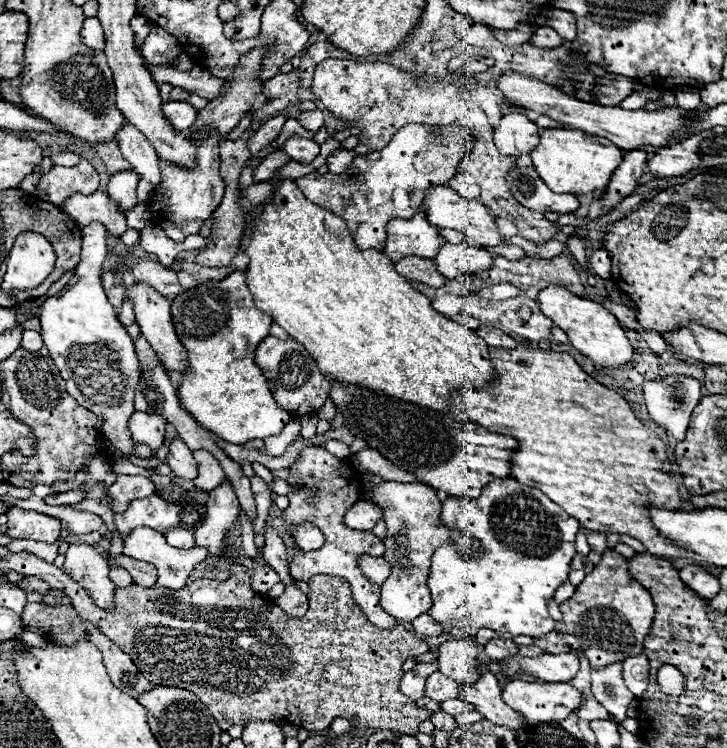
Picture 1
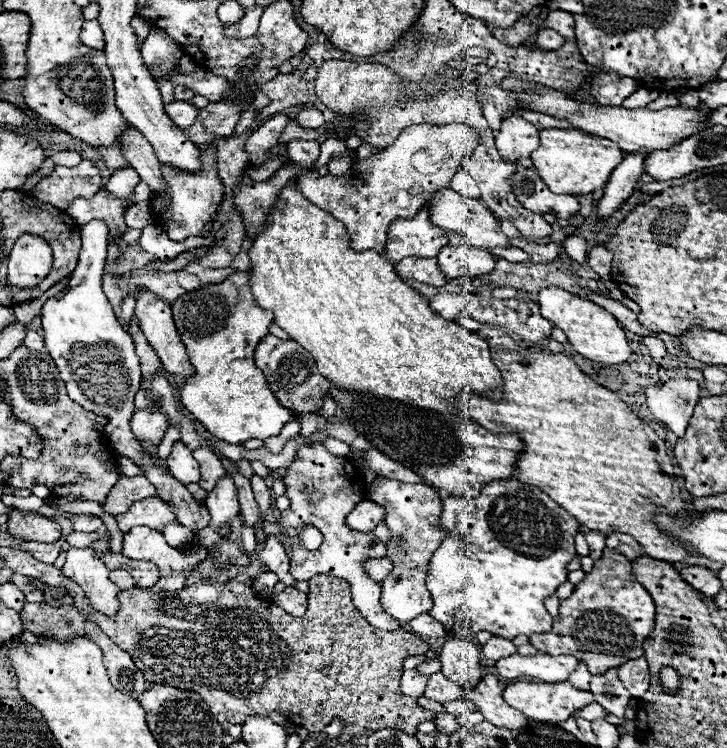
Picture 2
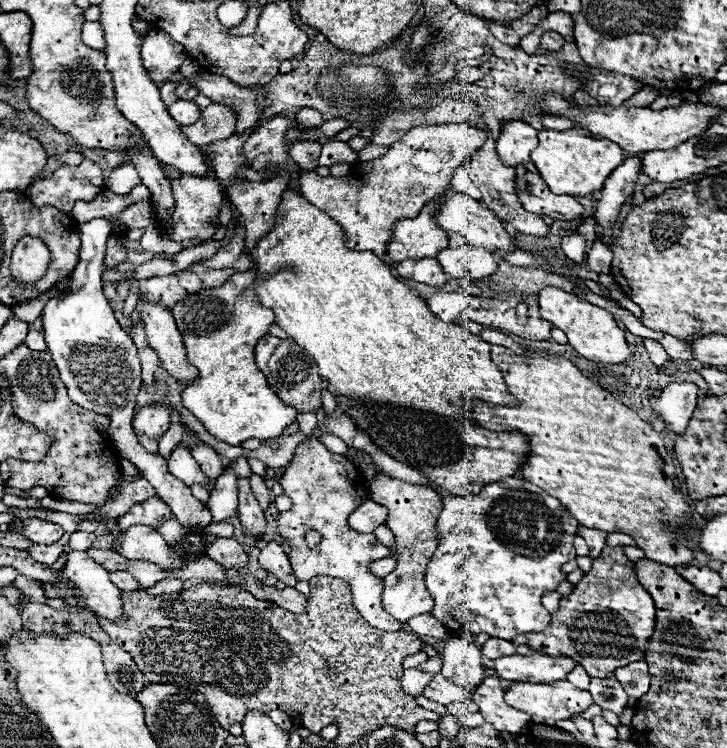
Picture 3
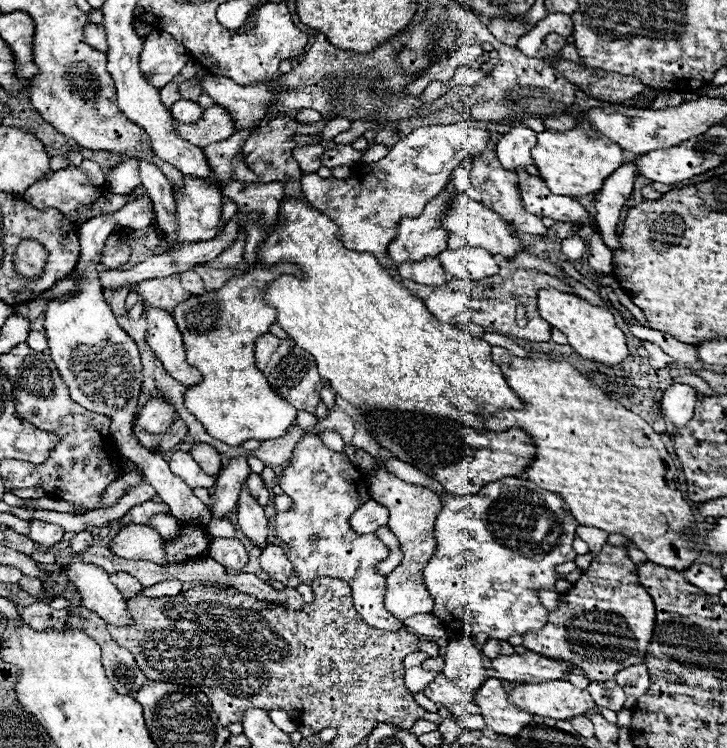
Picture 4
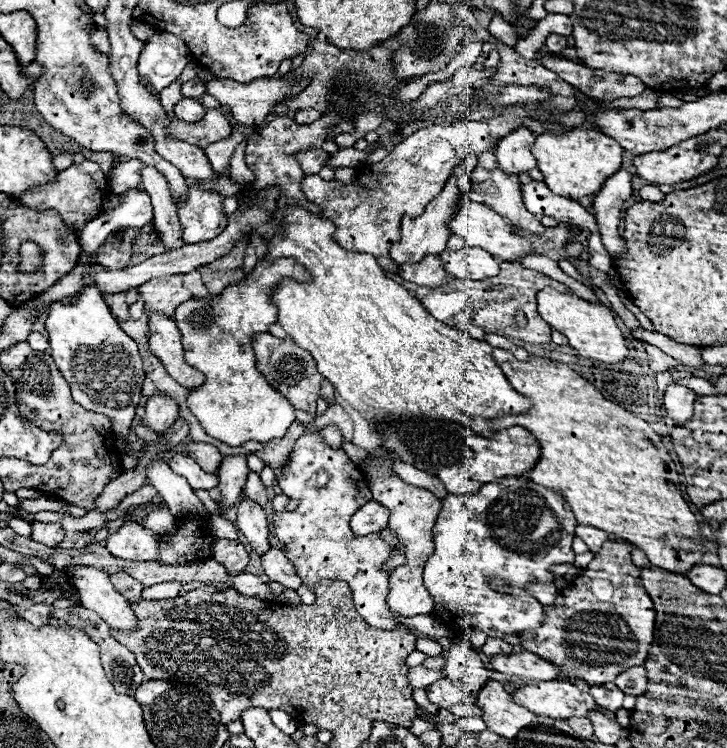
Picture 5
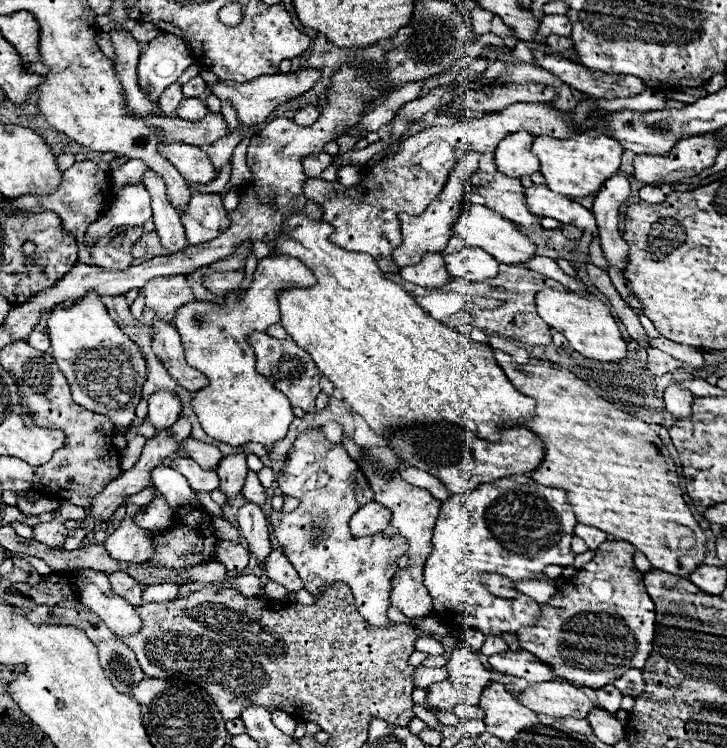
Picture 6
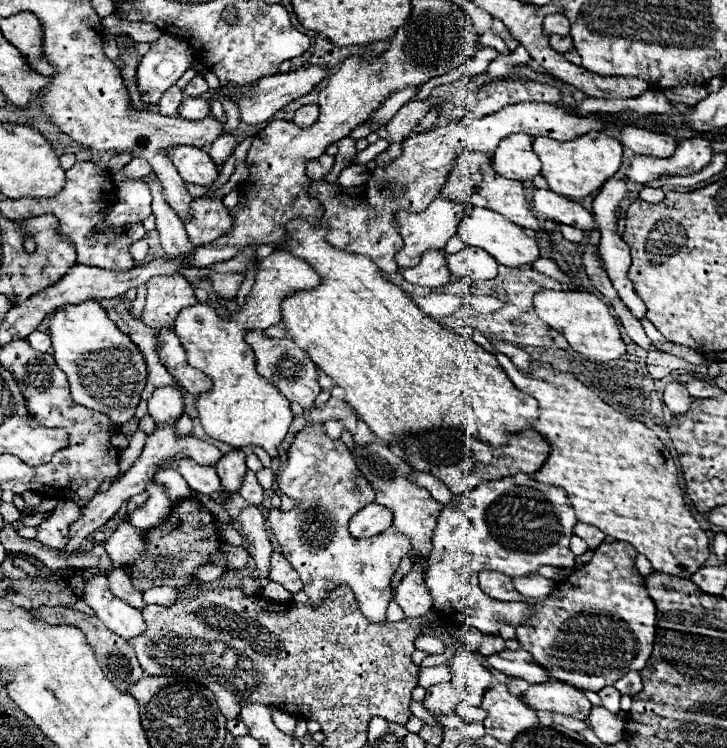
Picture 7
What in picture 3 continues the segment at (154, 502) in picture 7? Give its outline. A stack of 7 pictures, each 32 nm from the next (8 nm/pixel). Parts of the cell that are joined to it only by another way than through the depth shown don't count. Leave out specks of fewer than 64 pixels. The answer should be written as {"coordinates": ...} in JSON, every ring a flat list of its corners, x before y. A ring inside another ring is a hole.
{"coordinates":[[174,518,172,520,164,520,160,526,158,526,158,532,164,536,164,540,170,544,170,546,176,546,180,544,190,530,186,530,182,524,178,524]]}

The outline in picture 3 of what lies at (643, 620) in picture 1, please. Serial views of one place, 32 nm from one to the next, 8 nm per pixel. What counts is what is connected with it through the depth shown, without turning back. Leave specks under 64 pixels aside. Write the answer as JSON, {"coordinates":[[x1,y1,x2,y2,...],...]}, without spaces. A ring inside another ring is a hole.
{"coordinates":[[620,546,604,548,602,556,594,560,592,570,574,586,572,596,560,600,560,608,552,614,550,628,528,638,528,646,548,656,570,656,584,666,586,656,618,658,602,668,586,668,590,676,608,676,616,668,644,658,644,644,652,636,656,608,650,594,638,584,634,576,634,562,630,562]]}

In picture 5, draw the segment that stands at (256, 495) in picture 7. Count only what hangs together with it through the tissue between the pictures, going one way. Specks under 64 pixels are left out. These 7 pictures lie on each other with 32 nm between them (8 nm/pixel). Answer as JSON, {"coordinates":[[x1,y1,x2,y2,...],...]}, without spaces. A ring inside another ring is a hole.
{"coordinates":[[250,472,250,474,248,474,246,494,250,494,250,498,252,498,254,502,258,502,260,506,266,506,266,502,268,502,266,488,264,488,264,484,260,482,260,476,258,476,258,474,254,474,254,472]]}

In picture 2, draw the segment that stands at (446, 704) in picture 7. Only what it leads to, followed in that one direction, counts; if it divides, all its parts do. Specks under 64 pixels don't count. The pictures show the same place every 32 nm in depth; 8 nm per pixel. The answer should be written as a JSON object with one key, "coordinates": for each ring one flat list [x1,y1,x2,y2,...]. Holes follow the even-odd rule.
{"coordinates":[[434,672,428,678,424,696,444,704,444,702,450,702,450,700,462,700,462,688,458,684,454,684,452,680,448,680,446,676,442,676,442,672]]}

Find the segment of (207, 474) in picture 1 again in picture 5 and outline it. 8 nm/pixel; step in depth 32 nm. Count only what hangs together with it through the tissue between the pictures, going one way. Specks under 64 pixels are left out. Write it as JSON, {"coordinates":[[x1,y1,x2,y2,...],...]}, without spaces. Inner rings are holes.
{"coordinates":[[188,442,186,444,186,452,202,466,204,472,216,474,218,466,222,462,222,454,216,450,216,446,212,444,204,444,204,442]]}

